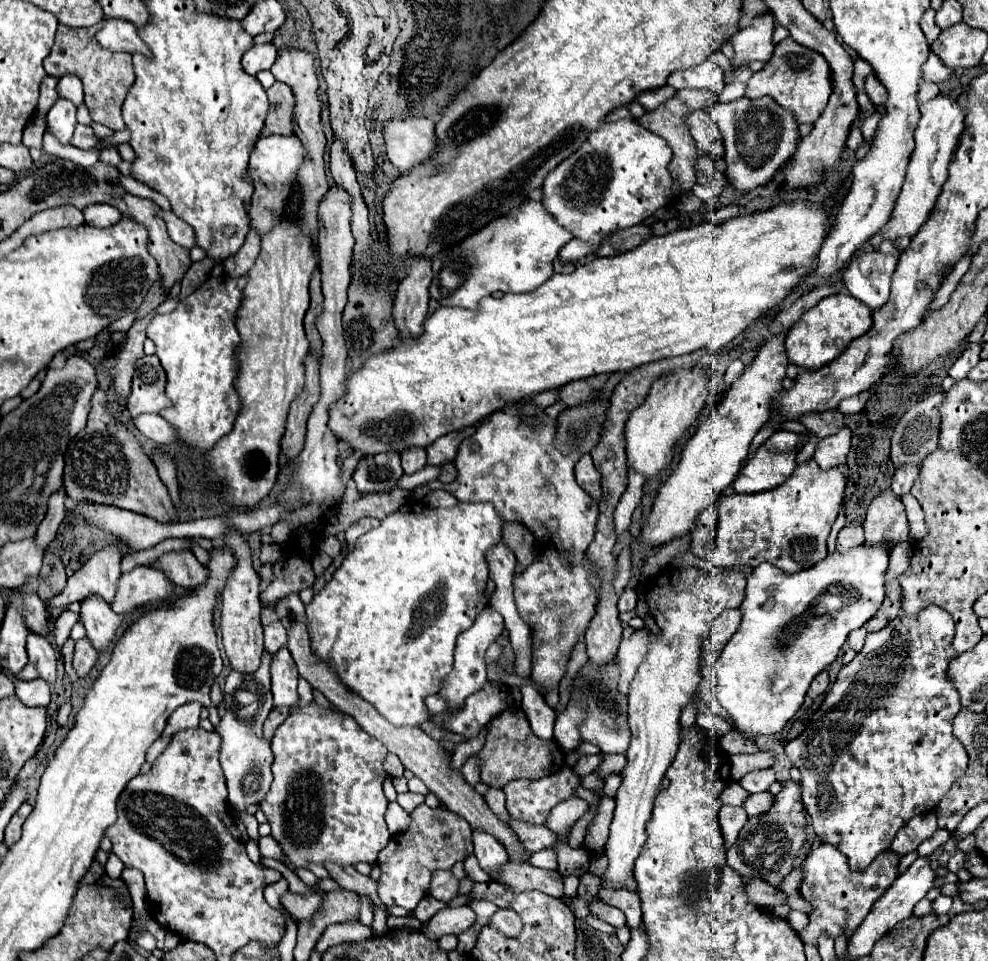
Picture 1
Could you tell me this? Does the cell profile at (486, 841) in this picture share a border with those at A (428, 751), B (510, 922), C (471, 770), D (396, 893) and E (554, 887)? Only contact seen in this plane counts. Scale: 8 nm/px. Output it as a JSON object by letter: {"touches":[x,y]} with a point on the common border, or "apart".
{"A":{"touches":[496,839]},"B":"apart","C":"apart","D":{"touches":[472,841]},"E":{"touches":[499,867]}}

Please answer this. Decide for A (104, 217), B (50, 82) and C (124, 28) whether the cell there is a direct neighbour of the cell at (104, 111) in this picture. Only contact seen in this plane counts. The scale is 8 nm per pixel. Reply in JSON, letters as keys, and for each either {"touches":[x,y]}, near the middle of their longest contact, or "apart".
{"A":"apart","B":{"touches":[52,75]},"C":{"touches":[105,47]}}

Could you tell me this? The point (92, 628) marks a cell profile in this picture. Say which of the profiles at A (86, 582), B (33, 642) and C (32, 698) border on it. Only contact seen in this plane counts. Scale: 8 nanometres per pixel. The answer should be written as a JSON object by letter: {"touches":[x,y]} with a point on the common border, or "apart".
{"A":{"touches":[96,594]},"B":"apart","C":"apart"}

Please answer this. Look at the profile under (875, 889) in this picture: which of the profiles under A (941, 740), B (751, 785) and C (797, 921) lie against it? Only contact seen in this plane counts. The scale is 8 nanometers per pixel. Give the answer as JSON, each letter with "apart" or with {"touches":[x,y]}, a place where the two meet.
{"A":{"touches":[845,857]},"B":"apart","C":{"touches":[806,924]}}

